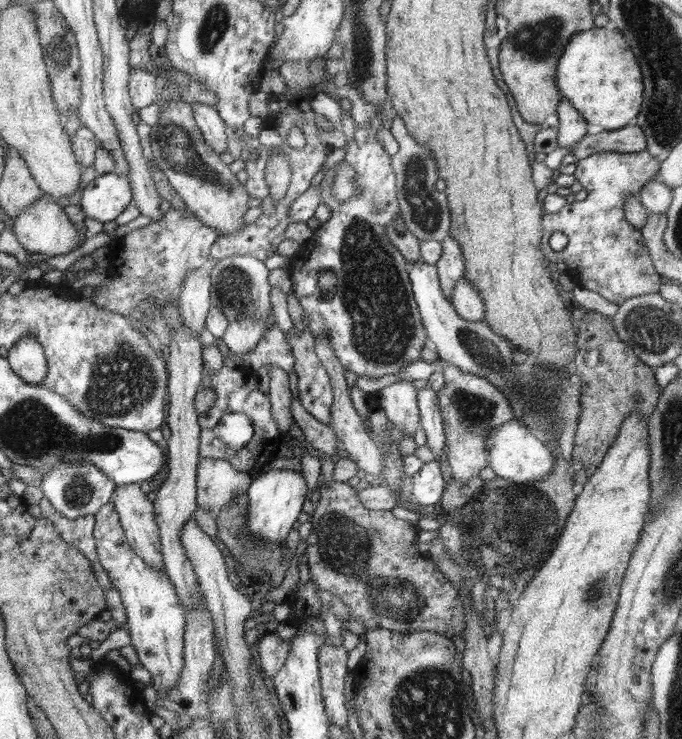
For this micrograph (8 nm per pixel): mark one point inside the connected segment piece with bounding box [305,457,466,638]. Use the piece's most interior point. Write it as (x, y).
(368, 558)

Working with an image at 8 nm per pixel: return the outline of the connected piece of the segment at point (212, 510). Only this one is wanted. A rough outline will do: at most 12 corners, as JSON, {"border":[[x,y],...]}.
{"border":[[202,456],[197,508],[212,518],[254,477],[226,459]]}

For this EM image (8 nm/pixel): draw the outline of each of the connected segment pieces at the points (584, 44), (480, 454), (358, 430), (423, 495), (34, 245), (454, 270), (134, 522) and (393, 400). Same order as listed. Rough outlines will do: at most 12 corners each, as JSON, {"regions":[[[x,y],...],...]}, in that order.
{"regions":[[[619,29],[572,38],[557,66],[588,124],[635,123],[644,86]],[[456,365],[437,397],[448,464],[463,485],[516,415],[494,383]],[[326,335],[312,339],[334,391],[331,428],[349,457],[379,482],[383,455],[349,397],[346,370]],[[424,463],[412,477],[416,504],[440,502],[446,484],[439,463]],[[45,194],[15,218],[28,252],[48,257],[83,244],[64,209]],[[456,238],[441,242],[435,264],[442,288],[452,302],[454,287],[464,278],[465,259]],[[140,484],[117,485],[114,504],[136,556],[164,570],[160,527]],[[390,380],[375,405],[405,434],[421,428],[412,381]]]}

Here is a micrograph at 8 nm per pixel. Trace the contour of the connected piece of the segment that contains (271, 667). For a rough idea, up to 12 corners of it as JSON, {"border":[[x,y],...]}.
{"border":[[262,632],[255,645],[271,680],[291,648],[276,632]]}

